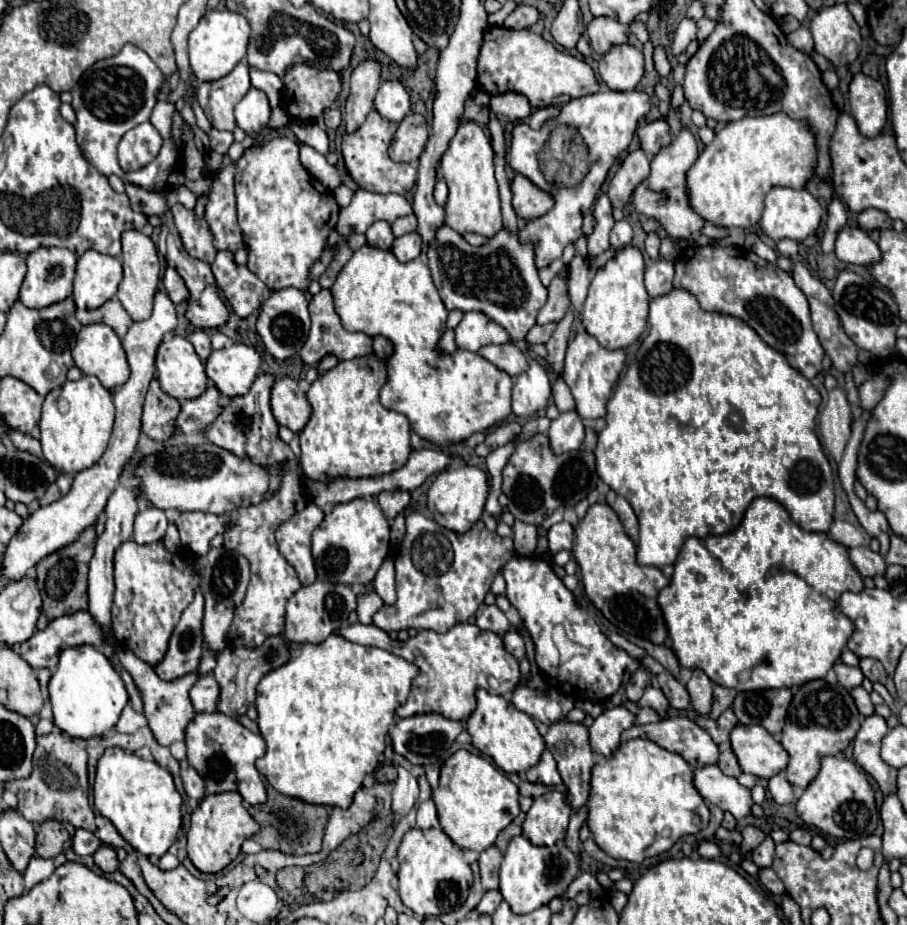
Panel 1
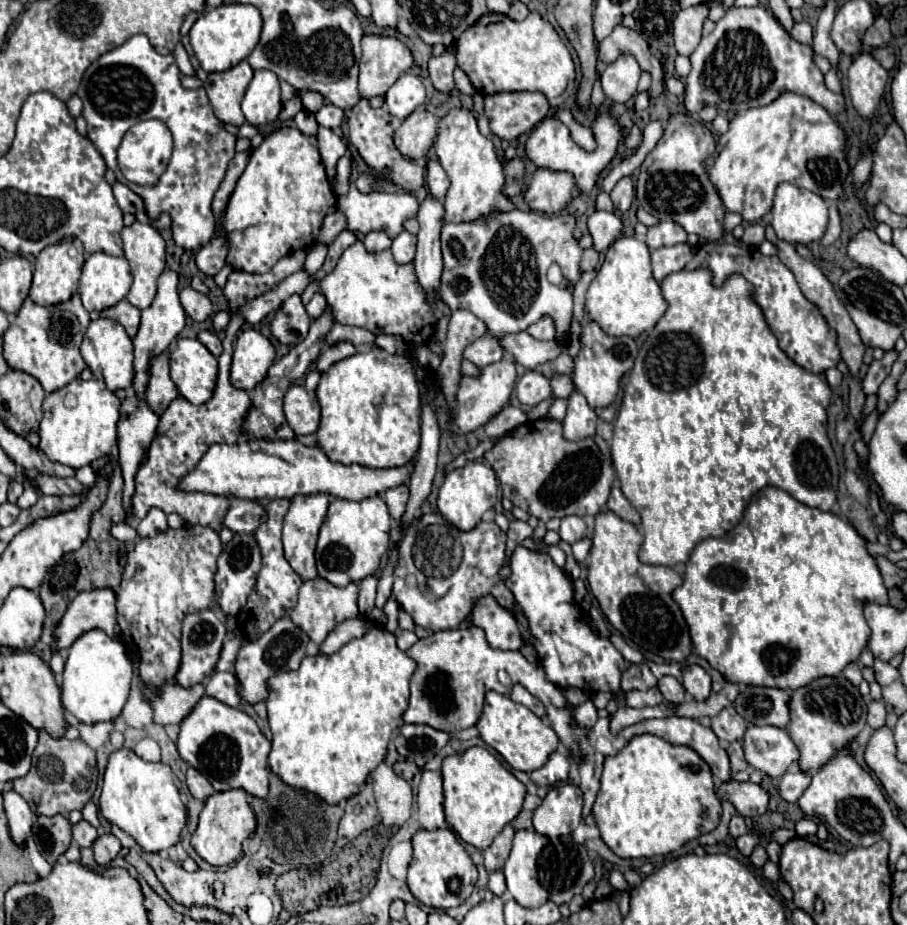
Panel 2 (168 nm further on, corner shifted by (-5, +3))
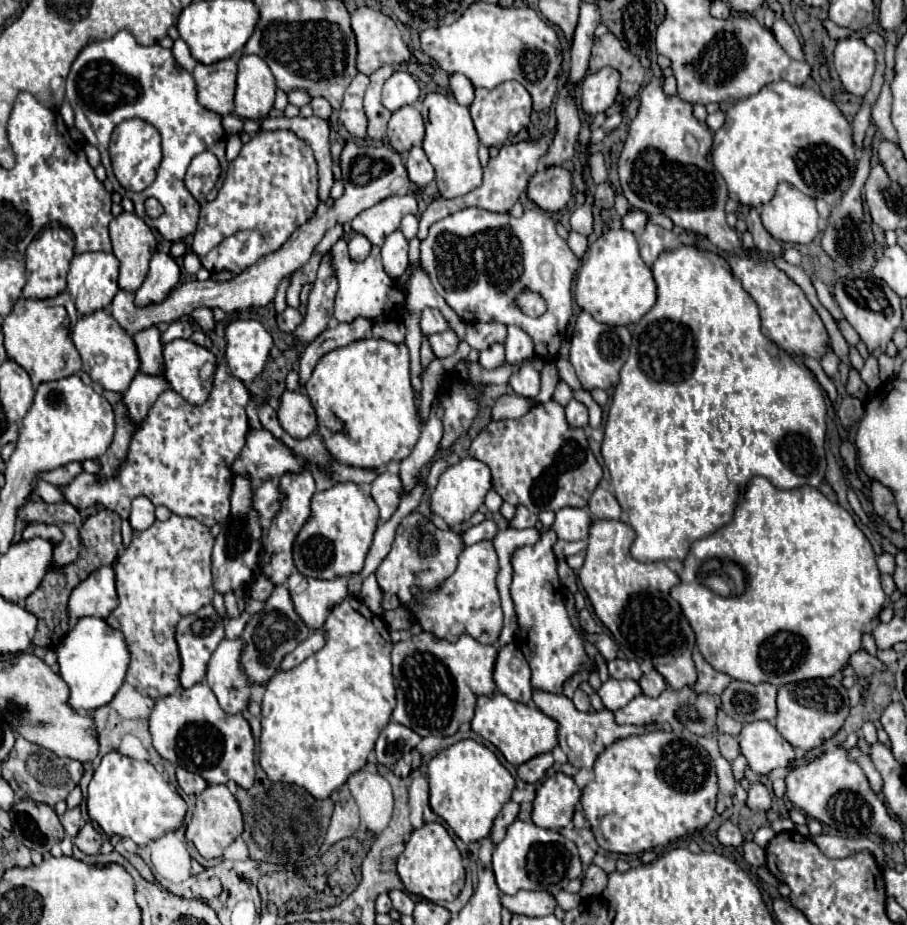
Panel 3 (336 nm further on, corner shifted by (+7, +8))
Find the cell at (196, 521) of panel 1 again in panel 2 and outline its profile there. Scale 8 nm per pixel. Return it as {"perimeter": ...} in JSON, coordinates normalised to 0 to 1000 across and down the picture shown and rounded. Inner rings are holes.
{"perimeter":[[[262,538],[249,554],[247,569],[256,575],[280,575],[289,564],[293,564],[291,545],[284,541]]]}

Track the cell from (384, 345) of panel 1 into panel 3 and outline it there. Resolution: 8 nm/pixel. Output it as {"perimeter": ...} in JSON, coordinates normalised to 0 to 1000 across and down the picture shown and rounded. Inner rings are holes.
{"perimeter":[[[417,347],[410,354],[410,364],[426,366],[432,371],[443,371],[445,369],[445,354],[437,347]]]}

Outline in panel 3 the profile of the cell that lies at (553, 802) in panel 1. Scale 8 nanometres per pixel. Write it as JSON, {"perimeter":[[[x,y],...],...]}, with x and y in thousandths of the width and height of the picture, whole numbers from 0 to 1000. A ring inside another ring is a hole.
{"perimeter":[[[613,836],[591,855],[587,888],[598,896],[620,896],[631,888],[633,870],[639,866],[639,853],[631,840]]]}

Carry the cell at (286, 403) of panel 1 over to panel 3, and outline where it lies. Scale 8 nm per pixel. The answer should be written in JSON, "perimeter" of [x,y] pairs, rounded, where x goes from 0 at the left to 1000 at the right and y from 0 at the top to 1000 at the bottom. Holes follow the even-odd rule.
{"perimeter":[[[329,423],[311,425],[307,455],[309,455],[311,464],[326,475],[335,475],[348,464],[348,449],[346,449],[344,436],[337,427],[333,427]]]}

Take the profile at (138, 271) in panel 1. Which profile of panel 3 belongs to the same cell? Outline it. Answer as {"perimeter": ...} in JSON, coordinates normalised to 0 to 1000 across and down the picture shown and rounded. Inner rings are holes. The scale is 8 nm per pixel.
{"perimeter":[[[132,230],[121,241],[123,274],[132,282],[132,312],[150,317],[163,295],[163,284],[172,271],[165,245],[148,230]]]}

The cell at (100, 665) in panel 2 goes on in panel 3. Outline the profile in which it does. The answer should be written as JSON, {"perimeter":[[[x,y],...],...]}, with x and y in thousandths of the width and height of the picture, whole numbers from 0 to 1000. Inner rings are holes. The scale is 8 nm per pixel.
{"perimeter":[[[90,667],[64,699],[66,732],[77,745],[75,762],[84,769],[101,769],[119,762],[137,738],[141,715],[141,702],[132,682],[123,680],[115,669]]]}

